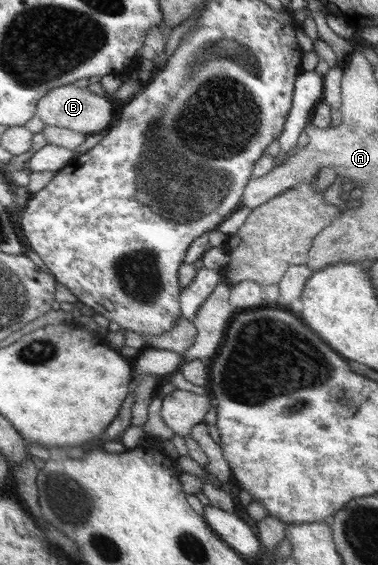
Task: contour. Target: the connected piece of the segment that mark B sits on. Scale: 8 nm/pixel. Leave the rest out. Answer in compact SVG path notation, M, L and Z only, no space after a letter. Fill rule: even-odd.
M73 83L53 88L37 103L36 111L45 125L67 128L85 135L105 131L109 127L108 122L113 119L112 106L106 95L97 96L86 87L77 87Z

